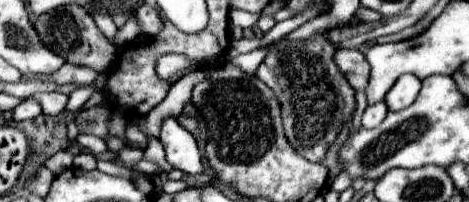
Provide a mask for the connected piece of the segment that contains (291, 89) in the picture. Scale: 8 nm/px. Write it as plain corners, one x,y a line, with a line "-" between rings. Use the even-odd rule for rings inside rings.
316,34
308,40
286,40
286,42
274,42
262,60
262,64
256,70
256,76
264,80
266,86
270,86
280,102
282,108
282,122
284,122
284,132
288,142
296,152
300,152
306,160
310,162
320,162
326,154
326,150
332,146
336,136
340,134
344,126
344,114
346,114
346,124
354,116
356,108
356,98
350,82
346,76
340,72
340,68
334,64
334,54
336,48
328,42
326,34

